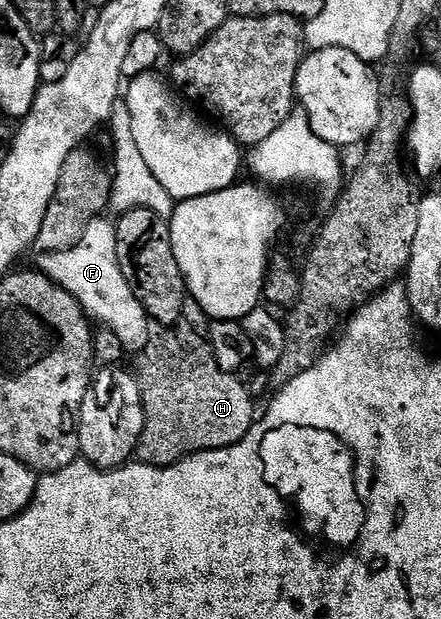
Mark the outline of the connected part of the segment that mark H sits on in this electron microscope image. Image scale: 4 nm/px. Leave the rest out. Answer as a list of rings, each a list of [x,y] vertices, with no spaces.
[[[156,329],[149,344],[138,355],[137,377],[143,390],[145,428],[141,432],[137,458],[147,466],[172,466],[194,454],[229,448],[243,441],[257,421],[257,402],[248,387],[217,364],[211,343],[204,335],[202,338],[195,330],[183,329]]]

